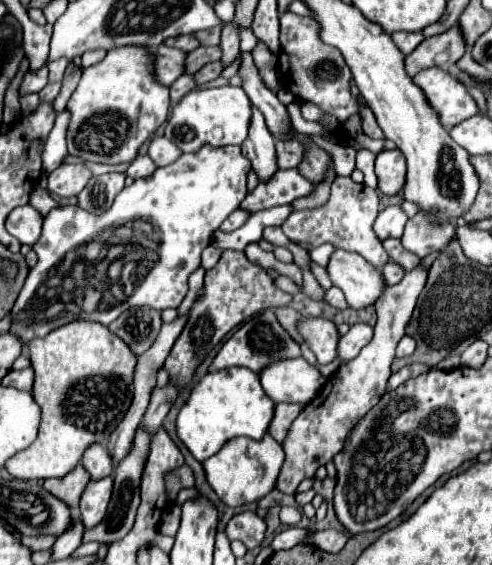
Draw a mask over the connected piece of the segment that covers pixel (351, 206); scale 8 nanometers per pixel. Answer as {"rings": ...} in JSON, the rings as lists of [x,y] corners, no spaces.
{"rings":[[[336,176],[332,182],[332,192],[330,192],[328,202],[316,210],[296,210],[282,224],[282,230],[294,244],[302,246],[308,252],[324,242],[330,242],[336,248],[356,252],[356,254],[364,256],[370,264],[382,268],[384,264],[390,262],[390,258],[388,258],[388,252],[384,250],[382,242],[376,238],[376,234],[372,230],[374,220],[378,218],[378,202],[380,202],[380,198],[378,198],[376,190],[372,190],[364,184],[356,184],[352,178]]]}

